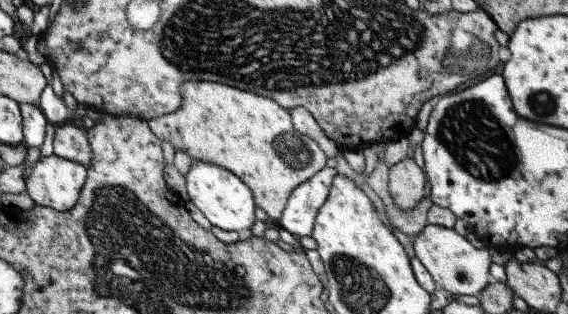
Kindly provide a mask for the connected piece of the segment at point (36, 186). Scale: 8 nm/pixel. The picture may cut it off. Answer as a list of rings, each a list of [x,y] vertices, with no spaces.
[[[50,155],[34,163],[34,169],[26,177],[26,193],[34,205],[66,213],[78,203],[84,181],[86,167]]]

